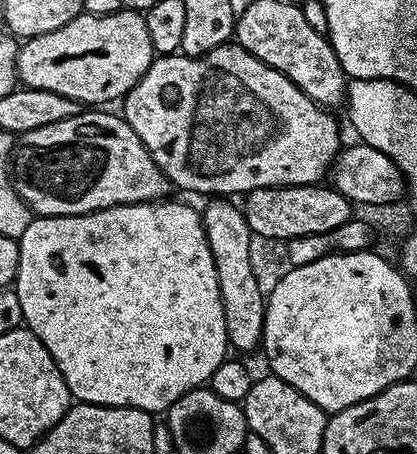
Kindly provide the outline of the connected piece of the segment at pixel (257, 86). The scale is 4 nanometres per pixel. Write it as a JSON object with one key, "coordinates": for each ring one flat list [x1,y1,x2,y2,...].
{"coordinates":[[234,41,222,43,220,47,204,55,182,53,159,55,149,65,149,69,143,74,141,81,137,81,137,85,133,85,131,92,123,96,121,106,123,106,121,114,124,121,131,126,133,133,137,133,137,137,141,137,141,145,145,145,145,149,149,149,155,164,167,174,167,180,183,191,200,191,203,197,239,197,258,187,296,187,310,183,318,184,322,180,319,178,322,175,324,178,328,174,331,164,335,161,335,156,341,150,339,127,335,124,334,117,331,116,334,114,314,103,309,97,305,97,305,93,301,93,301,89,297,89,297,85,293,85,293,81,289,81,289,77,285,77,285,73,277,73,277,69,265,65,265,61,257,61,257,57,253,57,253,53,249,53]]}

